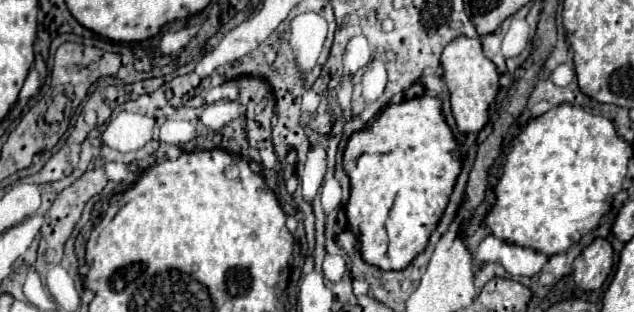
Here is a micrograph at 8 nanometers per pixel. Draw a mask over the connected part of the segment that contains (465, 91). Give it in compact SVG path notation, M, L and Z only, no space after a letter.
M458 36L452 40L440 58L444 80L450 90L450 102L452 102L452 114L456 120L456 126L460 132L478 132L488 124L488 108L490 102L496 100L496 92L500 88L498 84L498 72L492 60L488 60L482 52L482 44L476 38Z

